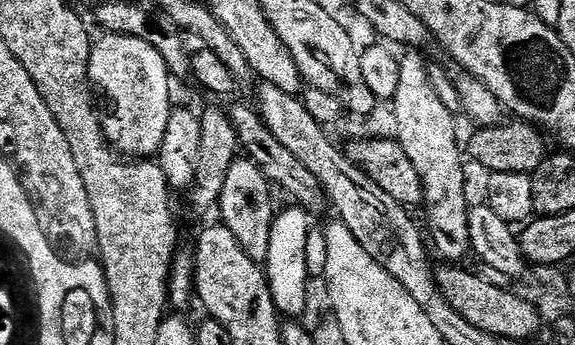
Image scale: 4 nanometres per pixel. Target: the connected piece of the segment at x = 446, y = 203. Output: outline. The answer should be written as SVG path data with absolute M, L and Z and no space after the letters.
M415 49L404 50L399 60L400 77L393 106L395 106L395 140L403 147L411 163L413 163L422 181L423 189L423 210L430 229L433 231L430 242L434 243L438 253L447 258L448 262L458 262L465 253L470 252L470 237L468 227L468 213L470 202L467 203L467 189L465 187L465 171L461 161L459 151L459 141L457 139L457 129L455 119L451 116L451 111L447 108L445 100L439 96L439 91L435 88L435 83L431 80L431 75L427 72L427 63L422 59L420 52Z

